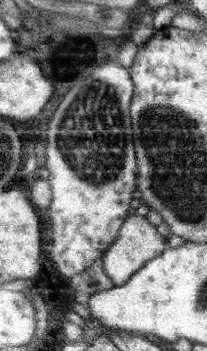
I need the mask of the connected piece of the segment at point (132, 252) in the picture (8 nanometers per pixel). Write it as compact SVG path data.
M132 211L118 232L118 239L110 245L102 257L102 268L104 272L111 278L114 286L123 286L128 282L132 274L145 266L152 258L158 258L168 248L168 240L161 236L156 227L152 226L148 220L141 215L135 215Z

